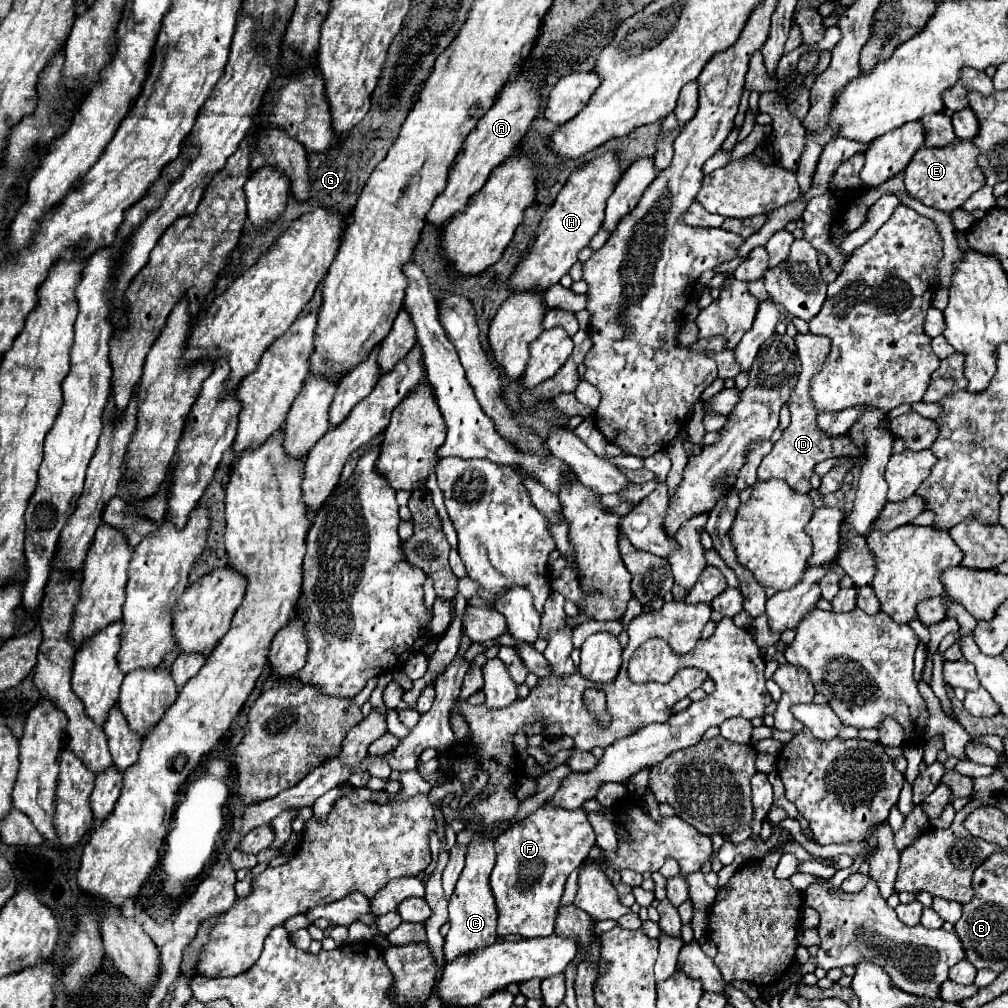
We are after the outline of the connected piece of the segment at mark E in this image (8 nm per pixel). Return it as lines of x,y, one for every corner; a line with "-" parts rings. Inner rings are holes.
956,140
952,146
944,146
940,150
920,148
906,168
906,190
912,198
920,200
926,206
952,214
958,210
976,190
984,186
984,174
976,164
980,150
974,142

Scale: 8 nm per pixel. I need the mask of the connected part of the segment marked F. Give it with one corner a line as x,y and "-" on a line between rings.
544,802
524,820
496,838
496,866
490,886
498,906
498,936
520,934
524,938
554,934
556,914
566,878
578,868
594,846
594,830
582,810
566,810

